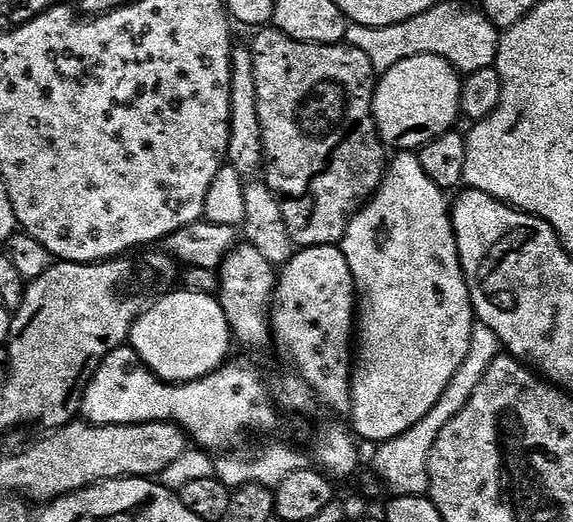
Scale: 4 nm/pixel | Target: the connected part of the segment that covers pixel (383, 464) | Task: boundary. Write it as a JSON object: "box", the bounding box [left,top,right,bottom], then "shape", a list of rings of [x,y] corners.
{"box":[373,324,502,495],"shape":[[[480,324],[474,325],[467,360],[463,360],[459,372],[455,372],[455,376],[451,376],[451,384],[447,384],[447,388],[443,392],[443,396],[439,396],[435,408],[431,408],[431,412],[427,412],[427,416],[423,416],[423,420],[419,420],[419,424],[415,424],[407,432],[382,442],[376,447],[377,455],[373,458],[373,466],[377,469],[378,476],[393,489],[394,495],[428,495],[429,457],[431,448],[435,448],[435,440],[439,440],[439,432],[443,432],[443,428],[447,428],[447,424],[451,424],[451,420],[455,420],[455,416],[459,416],[459,412],[463,412],[463,408],[467,408],[467,400],[471,400],[475,388],[479,388],[479,380],[483,380],[483,376],[487,376],[487,368],[491,368],[491,364],[499,357],[502,350],[501,341],[493,335],[491,328]]]}

